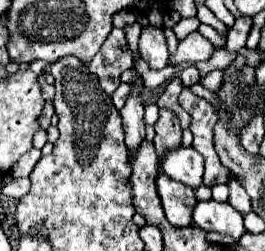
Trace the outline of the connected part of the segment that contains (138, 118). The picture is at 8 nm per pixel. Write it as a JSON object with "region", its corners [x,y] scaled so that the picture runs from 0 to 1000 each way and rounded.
{"region":[[[513,311],[506,335],[521,351],[491,375],[491,390],[475,398],[468,430],[453,438],[453,454],[460,454],[460,502],[468,502],[468,534],[475,534],[468,566],[475,566],[475,582],[498,606],[513,606],[521,582],[543,566],[543,478],[536,478],[543,422],[536,422],[536,398],[528,398],[528,335],[536,335],[536,319]]]}

